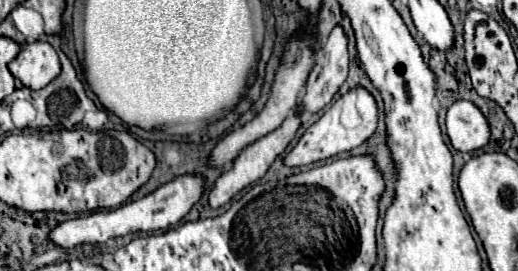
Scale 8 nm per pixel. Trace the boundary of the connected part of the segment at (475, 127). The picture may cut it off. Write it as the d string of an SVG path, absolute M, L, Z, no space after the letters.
M466 99L454 101L446 115L446 133L458 151L476 151L490 141L490 125L484 113Z

